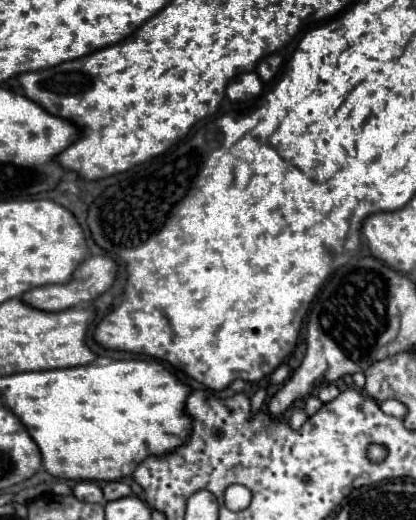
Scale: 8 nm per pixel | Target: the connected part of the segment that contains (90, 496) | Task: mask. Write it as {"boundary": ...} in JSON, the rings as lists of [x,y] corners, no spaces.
{"boundary":[[[78,482],[78,484],[72,488],[72,494],[74,494],[78,500],[84,500],[84,502],[106,504],[100,486],[94,484],[94,482]]]}

